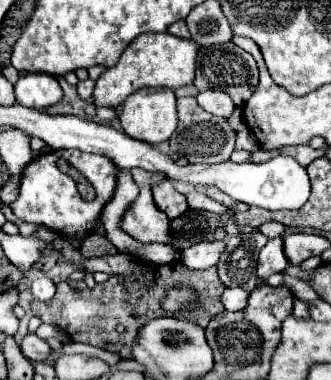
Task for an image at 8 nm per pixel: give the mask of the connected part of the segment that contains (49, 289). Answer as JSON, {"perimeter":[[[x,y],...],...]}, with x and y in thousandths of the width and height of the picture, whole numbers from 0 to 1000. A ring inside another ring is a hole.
{"perimeter":[[[118,729],[94,745],[94,771],[118,792],[154,792],[166,776],[166,745],[148,729]]]}

